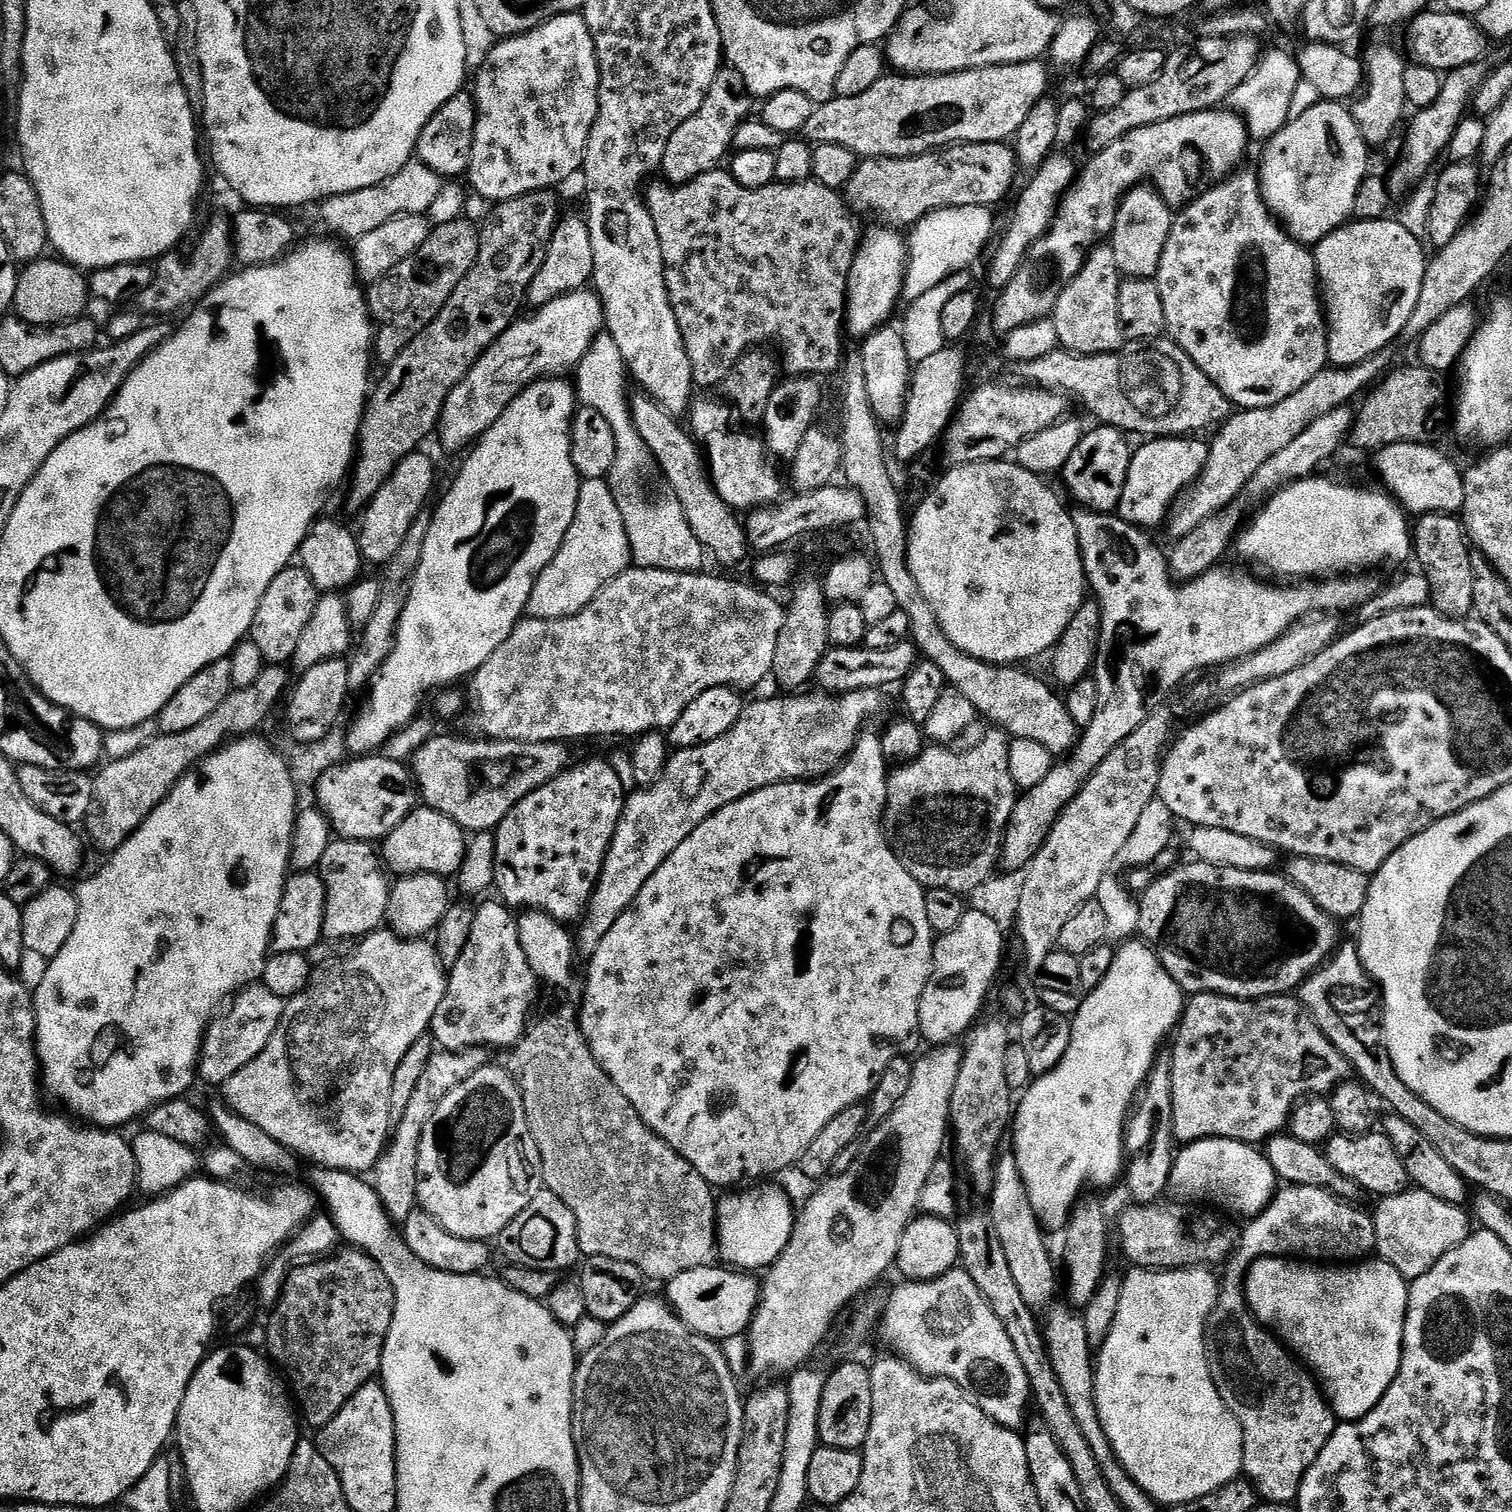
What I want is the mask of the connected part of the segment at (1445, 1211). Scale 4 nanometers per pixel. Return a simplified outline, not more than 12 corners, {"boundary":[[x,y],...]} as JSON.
{"boundary":[[1419,1190],[1374,1211],[1375,1251],[1417,1280],[1470,1234],[1469,1213]]}

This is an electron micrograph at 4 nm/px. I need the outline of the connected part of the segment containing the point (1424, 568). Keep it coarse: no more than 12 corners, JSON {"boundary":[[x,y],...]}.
{"boundary":[[1421,516],[1412,558],[1431,607],[1472,612],[1475,571],[1461,521]]}

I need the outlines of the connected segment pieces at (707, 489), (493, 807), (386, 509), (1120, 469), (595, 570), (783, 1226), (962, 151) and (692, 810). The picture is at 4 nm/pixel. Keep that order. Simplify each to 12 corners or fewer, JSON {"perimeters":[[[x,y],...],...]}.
{"perimeters":[[[648,395],[630,411],[698,542],[748,544],[697,441]],[[436,734],[410,757],[419,799],[491,833],[570,764],[564,742]],[[402,458],[363,509],[358,552],[387,564],[432,492],[431,458]],[[1121,430],[1087,431],[1060,473],[1087,511],[1119,507],[1133,451]],[[607,479],[584,480],[574,522],[534,582],[533,620],[578,615],[628,571]],[[772,1183],[719,1197],[714,1248],[736,1270],[764,1270],[796,1225]],[[1007,143],[865,159],[853,213],[908,230],[946,208],[988,208],[1018,173]],[[877,690],[745,703],[625,799],[601,926],[706,817],[839,768]]]}

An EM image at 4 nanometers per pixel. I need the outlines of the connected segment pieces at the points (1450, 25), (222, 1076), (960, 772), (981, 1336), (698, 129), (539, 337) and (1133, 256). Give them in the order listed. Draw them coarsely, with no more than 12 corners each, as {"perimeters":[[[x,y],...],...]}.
{"perimeters":[[[1425,10],[1407,25],[1411,63],[1447,74],[1483,61],[1471,15]],[[240,989],[202,1037],[199,1079],[222,1086],[258,1058],[285,1001]],[[928,746],[888,777],[882,827],[925,889],[994,876],[1008,771]],[[963,1270],[893,1287],[878,1336],[1016,1430],[1032,1395]],[[716,76],[701,108],[670,134],[669,185],[721,167],[749,97]],[[590,290],[513,321],[448,394],[444,451],[529,385],[575,369],[603,327]],[[1140,185],[1121,200],[1108,238],[1123,277],[1153,279],[1172,210]]]}

